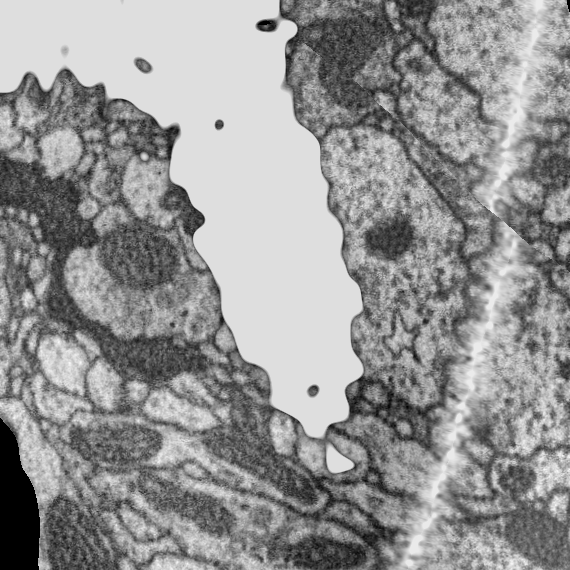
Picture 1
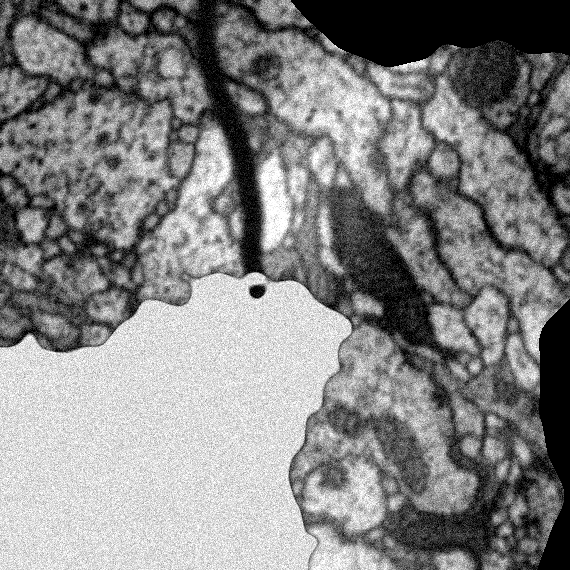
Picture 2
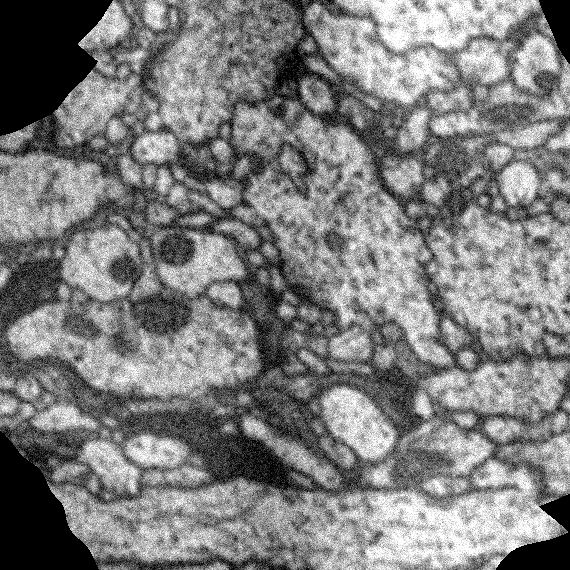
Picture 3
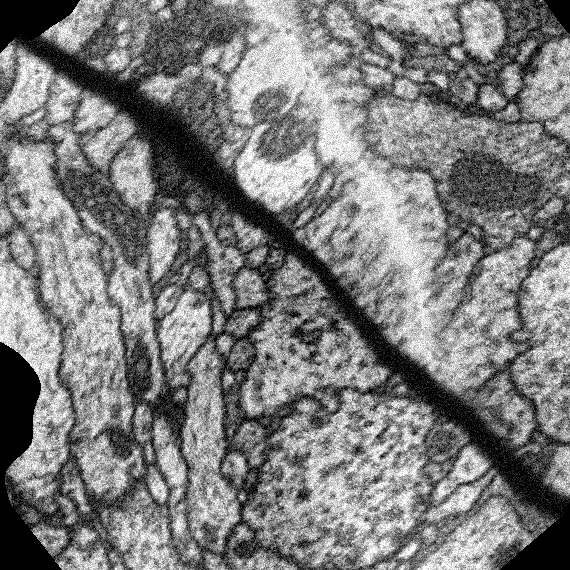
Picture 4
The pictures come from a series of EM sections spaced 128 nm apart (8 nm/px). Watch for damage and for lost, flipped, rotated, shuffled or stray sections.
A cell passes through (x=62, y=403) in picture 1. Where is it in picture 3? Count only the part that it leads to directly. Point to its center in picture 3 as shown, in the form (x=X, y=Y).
(x=66, y=471)

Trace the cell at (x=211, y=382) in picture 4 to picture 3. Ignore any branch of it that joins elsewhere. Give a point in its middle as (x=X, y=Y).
(x=507, y=388)

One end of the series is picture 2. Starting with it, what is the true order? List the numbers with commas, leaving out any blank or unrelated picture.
2, 3, 4, 1

